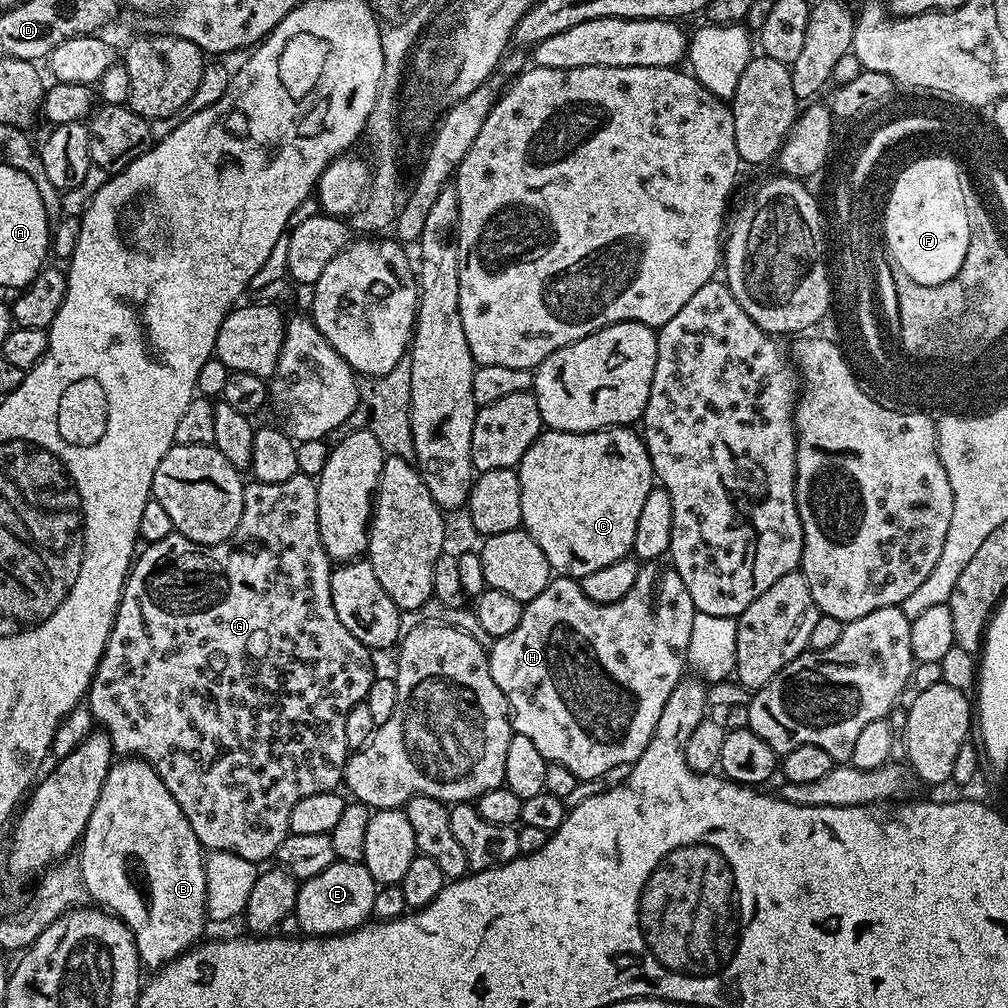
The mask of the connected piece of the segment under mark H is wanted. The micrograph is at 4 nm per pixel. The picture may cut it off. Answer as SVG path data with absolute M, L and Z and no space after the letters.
M644 562L638 570L638 579L630 594L613 604L599 604L586 594L582 594L579 579L557 575L548 581L546 590L538 594L538 598L527 601L522 614L522 622L510 630L510 634L497 636L492 648L487 649L490 662L490 674L494 674L494 682L498 682L498 690L508 703L508 711L512 717L512 730L515 735L530 738L534 742L538 754L550 764L561 764L576 776L577 781L598 779L614 773L615 768L631 766L646 750L654 730L658 726L658 718L662 718L662 706L666 706L666 698L678 686L678 682L686 672L687 646L690 643L690 632L693 629L694 616L697 614L694 602L690 598L690 590L686 590L686 582L678 578L678 570L668 562Z

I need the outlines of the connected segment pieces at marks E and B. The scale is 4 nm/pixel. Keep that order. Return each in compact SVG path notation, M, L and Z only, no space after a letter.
M336 860L322 874L303 881L296 889L296 910L294 915L300 923L301 933L309 936L337 936L352 932L369 923L374 910L374 894L378 885L376 879L366 870L363 862Z
M120 758L113 763L112 769L106 774L106 782L102 782L102 794L98 794L98 802L94 802L94 814L90 814L90 822L86 822L86 830L78 845L78 859L82 870L82 882L86 882L89 897L99 907L111 912L113 916L117 916L127 926L136 943L141 965L145 969L162 968L188 949L195 948L197 944L201 943L202 937L205 935L205 933L203 934L204 924L206 925L208 915L206 872L204 870L206 852L194 834L190 822L186 822L186 814L182 814L178 802L174 802L174 794L170 794L170 790L166 790L166 782L162 782L162 778L158 778L154 766L150 766L147 760L143 758Z

